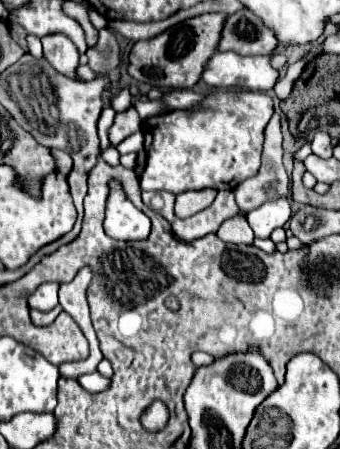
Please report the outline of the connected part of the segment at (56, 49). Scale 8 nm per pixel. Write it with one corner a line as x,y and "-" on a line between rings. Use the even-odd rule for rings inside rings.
52,33
42,37
42,45
44,57
50,61
50,65
54,65
54,69
58,69
62,75
76,79
74,71
78,67
80,53
74,47
74,43
64,33

